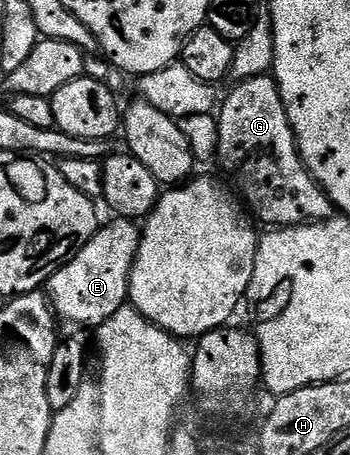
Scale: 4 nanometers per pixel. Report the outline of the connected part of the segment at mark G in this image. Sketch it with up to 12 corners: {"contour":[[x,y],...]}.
{"contour":[[275,77],[237,81],[216,154],[268,228],[333,217]]}

